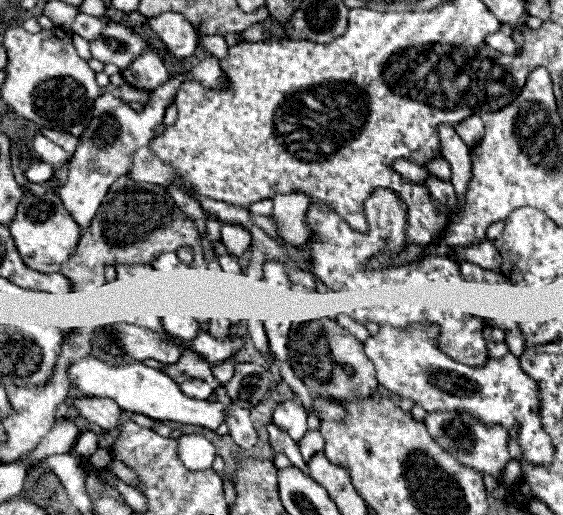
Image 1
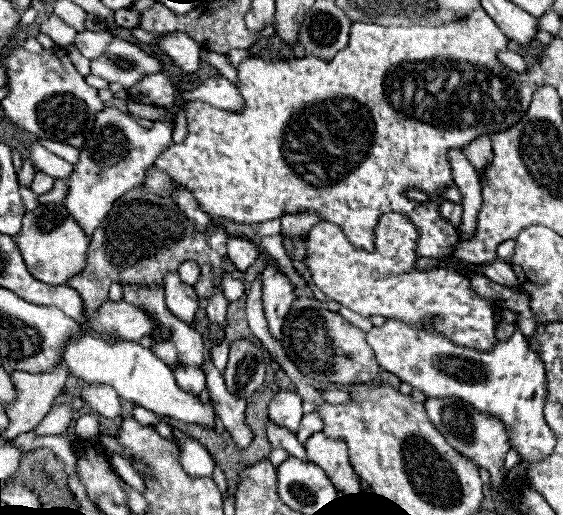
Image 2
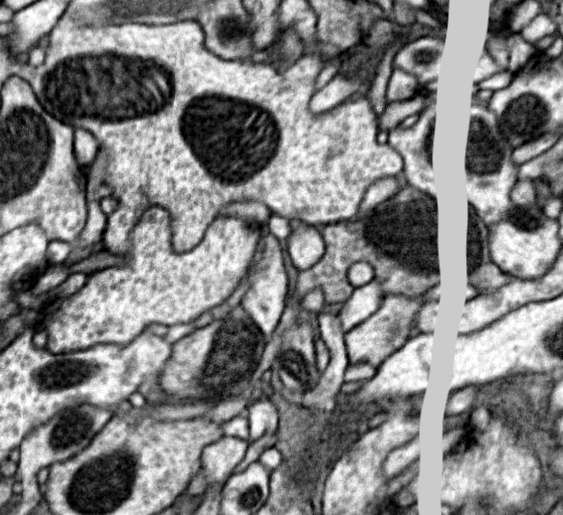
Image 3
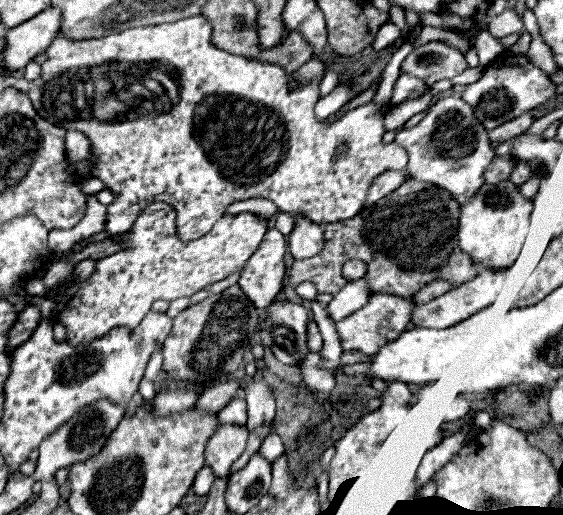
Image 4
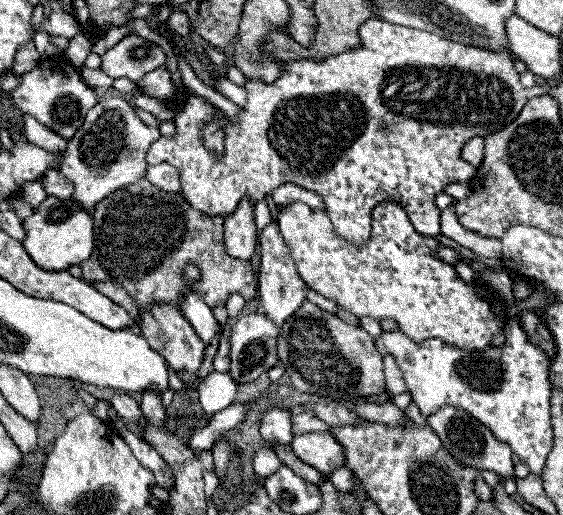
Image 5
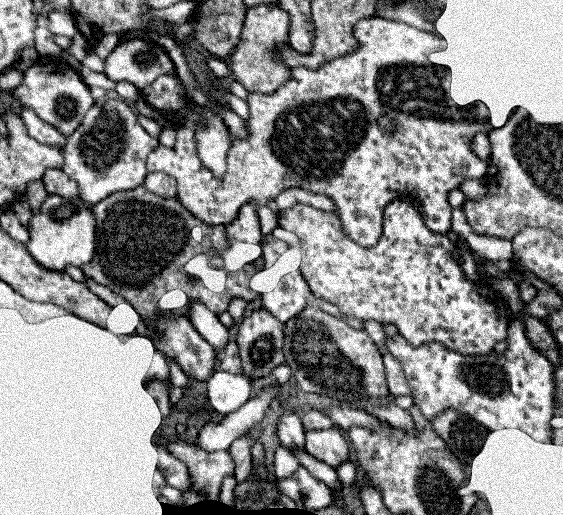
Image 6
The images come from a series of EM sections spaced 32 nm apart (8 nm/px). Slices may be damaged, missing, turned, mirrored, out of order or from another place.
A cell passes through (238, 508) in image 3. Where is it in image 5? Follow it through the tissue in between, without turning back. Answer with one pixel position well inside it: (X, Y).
(295, 496)

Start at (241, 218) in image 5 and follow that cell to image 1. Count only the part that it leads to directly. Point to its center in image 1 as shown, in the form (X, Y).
(236, 239)

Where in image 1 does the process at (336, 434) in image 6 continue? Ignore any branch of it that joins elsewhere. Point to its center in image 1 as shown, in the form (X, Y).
(335, 478)

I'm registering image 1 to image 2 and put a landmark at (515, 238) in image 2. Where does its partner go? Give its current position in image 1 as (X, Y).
(505, 220)

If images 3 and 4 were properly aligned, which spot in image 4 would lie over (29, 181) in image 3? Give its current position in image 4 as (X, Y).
(18, 173)

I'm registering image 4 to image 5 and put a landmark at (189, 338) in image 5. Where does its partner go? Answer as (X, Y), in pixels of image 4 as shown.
(352, 324)

